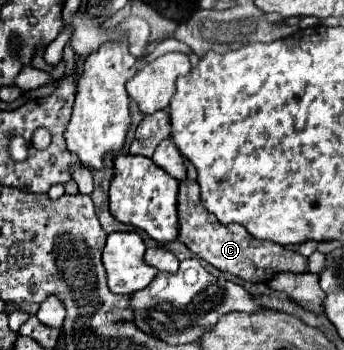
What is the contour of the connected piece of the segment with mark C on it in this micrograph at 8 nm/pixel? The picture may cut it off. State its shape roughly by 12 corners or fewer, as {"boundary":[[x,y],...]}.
{"boundary":[[179,183],[177,239],[219,271],[267,281],[307,257],[221,225]]}

